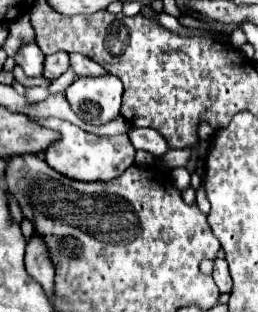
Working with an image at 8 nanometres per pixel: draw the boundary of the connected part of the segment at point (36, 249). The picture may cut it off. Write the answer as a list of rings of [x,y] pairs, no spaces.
[[[38,232],[32,234],[28,246],[26,246],[26,272],[38,282],[42,284],[44,292],[48,296],[52,296],[52,288],[54,288],[54,264],[50,260],[48,254],[48,246],[44,244],[44,240],[40,238]]]

